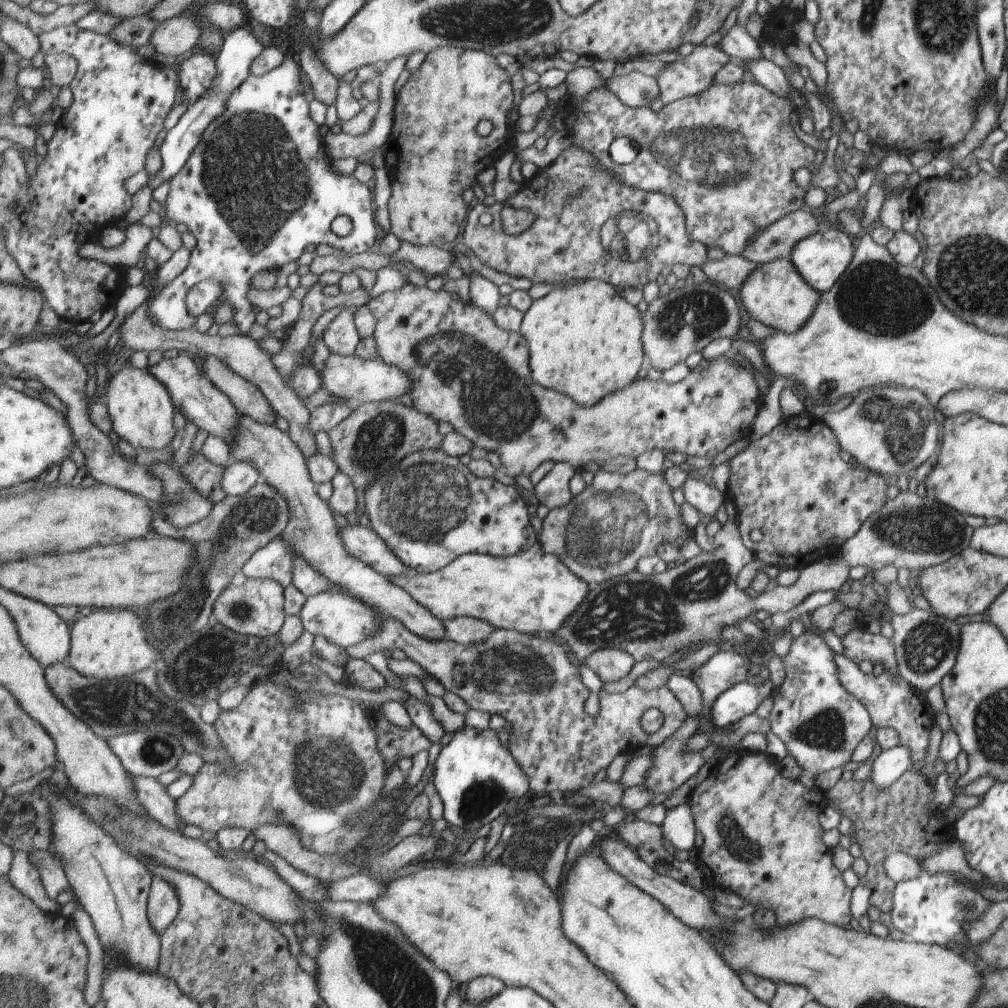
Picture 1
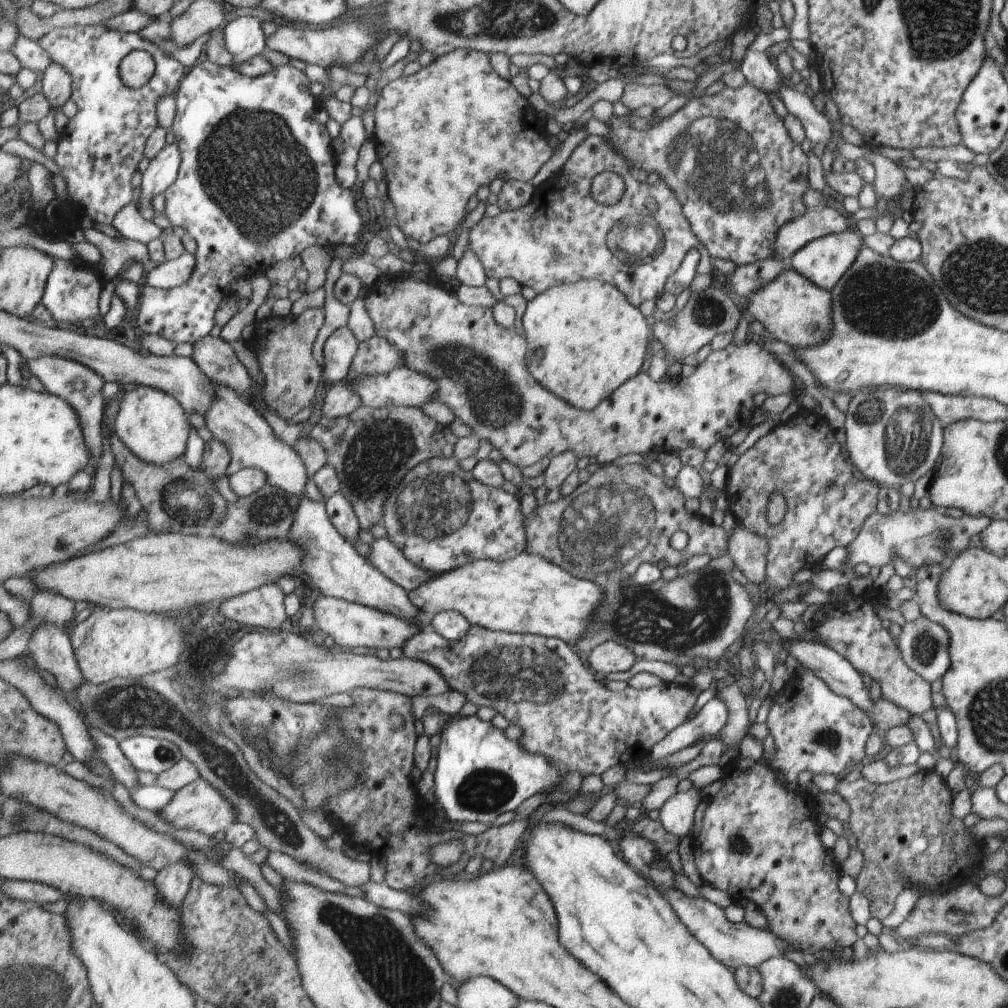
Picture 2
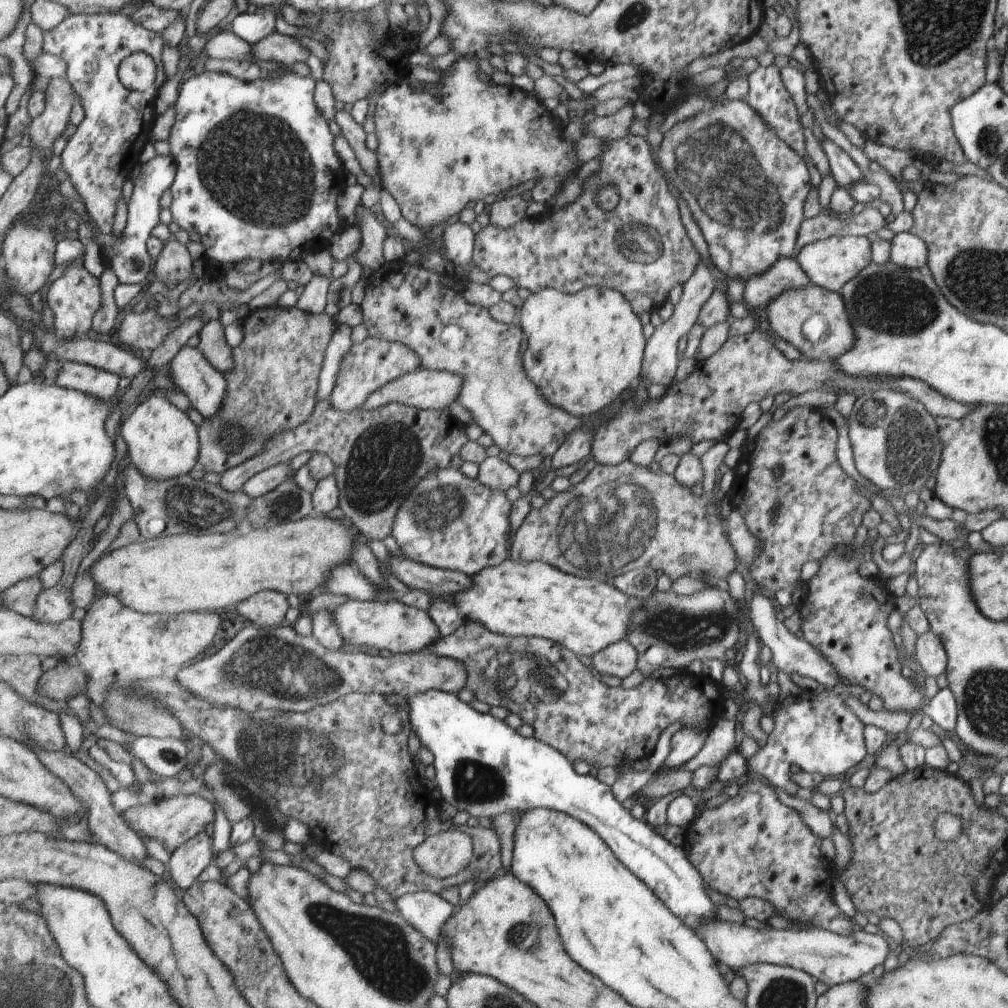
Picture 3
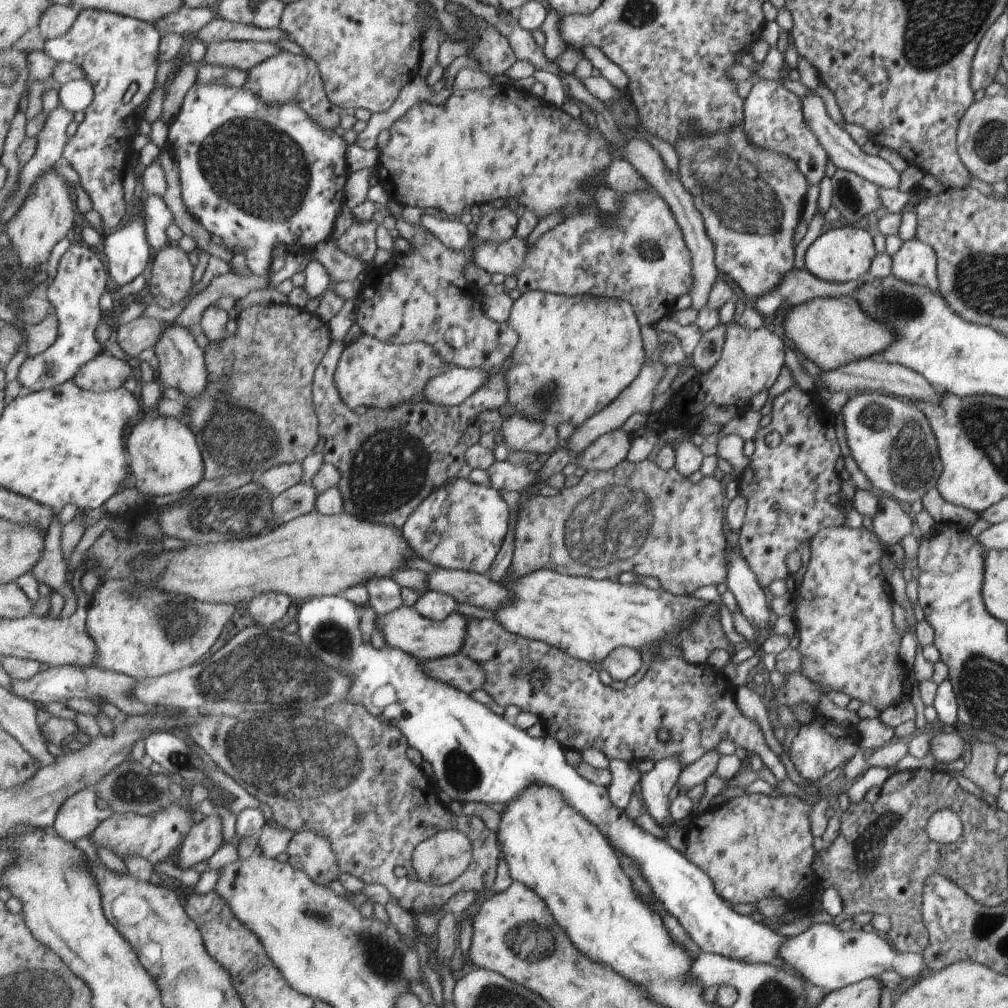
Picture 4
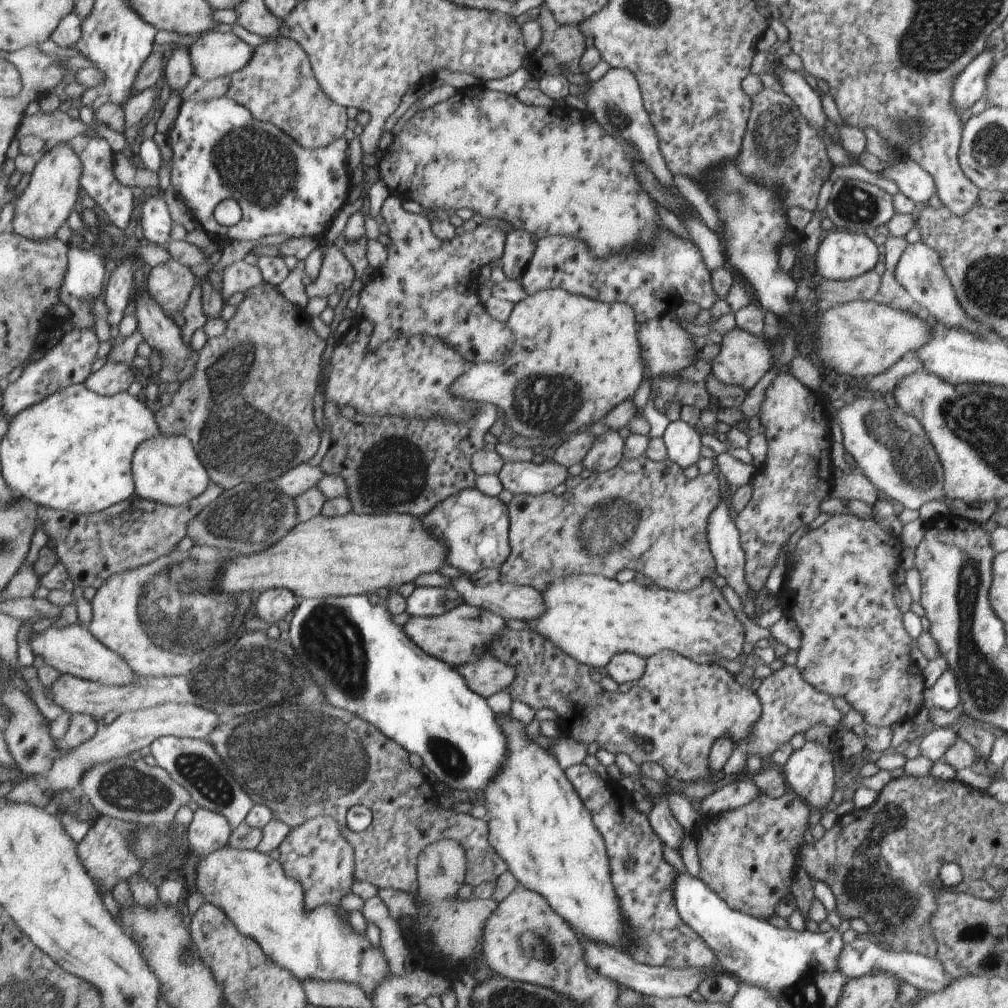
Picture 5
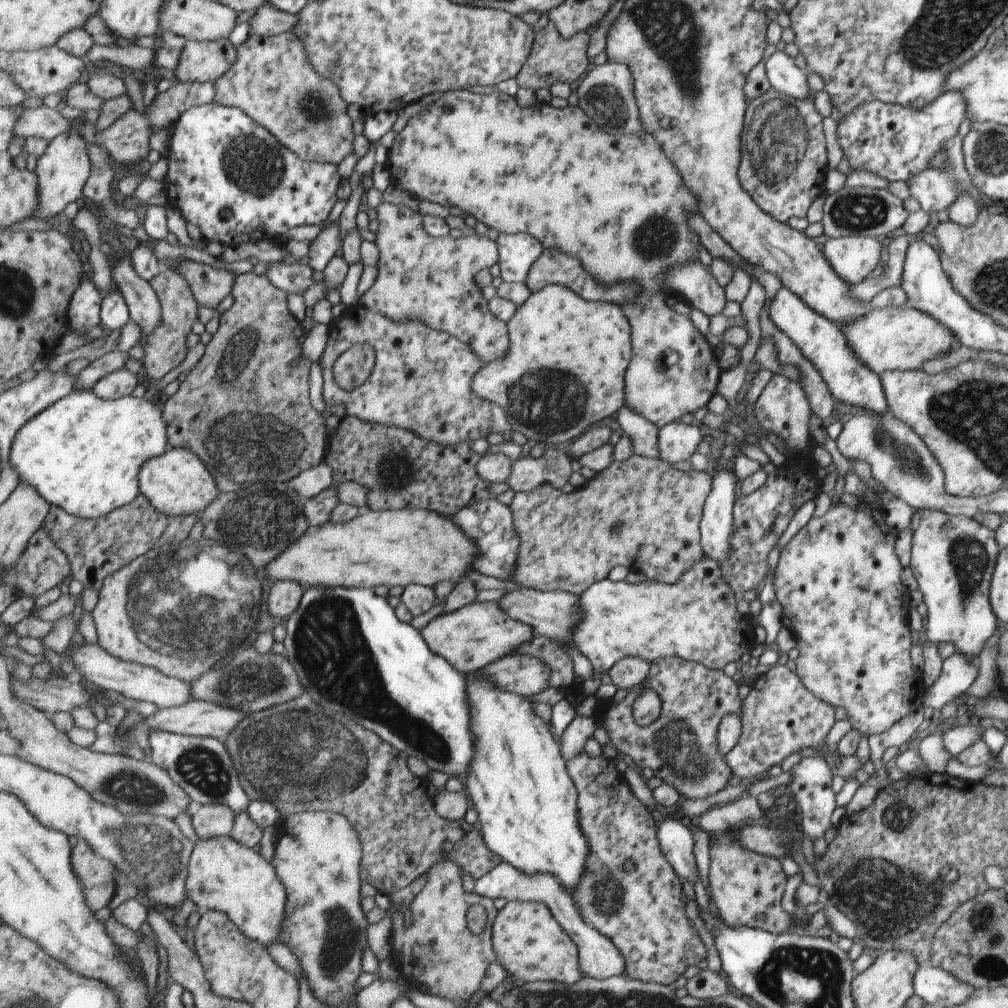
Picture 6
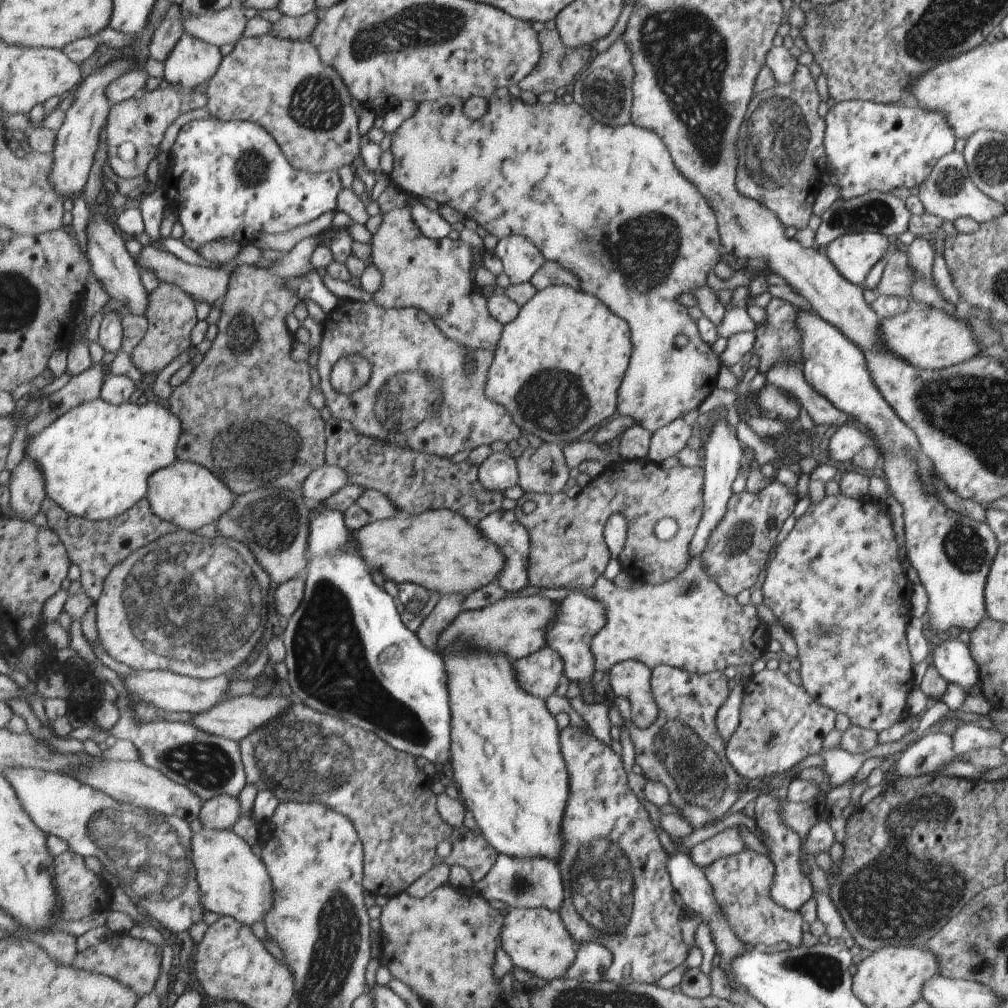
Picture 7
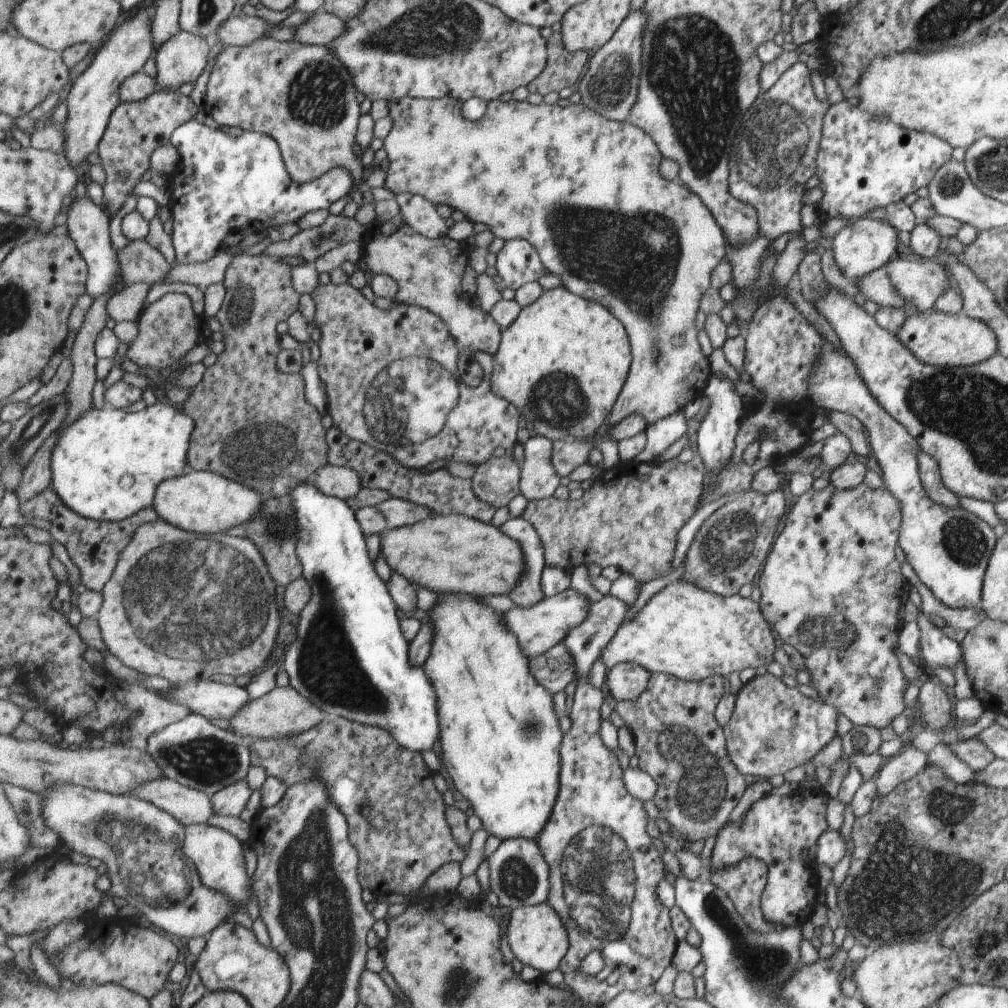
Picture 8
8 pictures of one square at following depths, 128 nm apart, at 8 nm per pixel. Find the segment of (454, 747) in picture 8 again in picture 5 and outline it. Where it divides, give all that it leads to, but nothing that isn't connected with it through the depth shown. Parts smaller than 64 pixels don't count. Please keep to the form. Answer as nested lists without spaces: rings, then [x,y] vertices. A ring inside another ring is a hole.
[[[499,713],[496,723],[508,740],[508,755],[504,756],[505,768],[485,786],[483,798],[475,800],[483,804],[486,815],[488,845],[501,857],[506,870],[515,878],[518,886],[540,893],[569,924],[573,930],[587,940],[611,942],[617,948],[623,948],[627,942],[627,928],[621,920],[617,898],[613,896],[613,888],[609,882],[609,867],[606,848],[601,835],[593,826],[589,811],[583,806],[577,791],[564,775],[555,757],[525,735],[525,725],[512,719],[510,715]]]

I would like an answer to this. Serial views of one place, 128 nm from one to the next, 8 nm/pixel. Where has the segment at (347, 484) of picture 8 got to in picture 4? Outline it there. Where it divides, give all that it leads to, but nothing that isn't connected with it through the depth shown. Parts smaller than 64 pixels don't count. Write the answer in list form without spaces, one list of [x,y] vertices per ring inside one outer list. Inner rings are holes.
[[[285,463],[265,471],[259,478],[259,484],[276,498],[286,490],[297,486],[301,480],[303,480],[301,463]]]

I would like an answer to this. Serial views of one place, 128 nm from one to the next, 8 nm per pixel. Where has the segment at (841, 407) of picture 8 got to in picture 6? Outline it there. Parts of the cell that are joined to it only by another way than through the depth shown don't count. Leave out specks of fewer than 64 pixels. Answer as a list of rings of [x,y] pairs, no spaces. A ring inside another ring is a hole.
[[[783,286],[774,295],[768,315],[773,324],[798,348],[801,356],[813,365],[833,399],[849,406],[859,406],[869,413],[890,413],[879,375],[853,354],[846,336],[833,321],[816,313],[800,297]],[[913,510],[908,528],[911,530],[909,568],[922,594],[927,610],[925,634],[934,642],[951,642],[955,651],[963,653],[973,662],[977,660],[981,645],[995,630],[995,617],[991,602],[987,602],[987,586],[995,570],[996,559],[1001,551],[996,543],[995,532],[980,525],[974,518],[949,515],[932,510]]]

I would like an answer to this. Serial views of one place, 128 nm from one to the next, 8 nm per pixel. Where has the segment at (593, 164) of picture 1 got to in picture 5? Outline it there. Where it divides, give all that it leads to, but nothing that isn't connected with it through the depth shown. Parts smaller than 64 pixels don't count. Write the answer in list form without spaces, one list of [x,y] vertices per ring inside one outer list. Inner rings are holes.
[[[659,228],[658,236],[652,243],[652,250],[637,251],[631,253],[615,253],[607,255],[603,259],[594,259],[588,248],[575,238],[567,236],[545,236],[538,238],[532,258],[527,262],[526,268],[517,279],[525,295],[534,294],[541,290],[551,288],[563,289],[572,295],[581,295],[604,303],[624,302],[636,312],[636,319],[643,322],[645,319],[657,319],[669,313],[674,314],[675,309],[682,302],[695,302],[700,309],[709,309],[719,299],[711,283],[711,272],[704,264],[700,255],[700,249],[691,241],[676,238],[665,228]]]

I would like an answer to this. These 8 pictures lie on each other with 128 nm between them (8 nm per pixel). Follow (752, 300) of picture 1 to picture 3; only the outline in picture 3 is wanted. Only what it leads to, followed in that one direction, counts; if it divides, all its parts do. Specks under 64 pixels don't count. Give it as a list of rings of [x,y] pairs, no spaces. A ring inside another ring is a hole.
[[[811,284],[802,289],[789,289],[776,296],[765,309],[769,326],[775,335],[791,344],[800,352],[802,358],[811,362],[817,359],[833,361],[847,351],[851,351],[856,344],[856,334],[850,323],[847,304],[836,291],[829,291]],[[813,314],[821,314],[823,322],[829,326],[829,334],[825,334],[819,342],[807,342],[801,334],[801,324]]]

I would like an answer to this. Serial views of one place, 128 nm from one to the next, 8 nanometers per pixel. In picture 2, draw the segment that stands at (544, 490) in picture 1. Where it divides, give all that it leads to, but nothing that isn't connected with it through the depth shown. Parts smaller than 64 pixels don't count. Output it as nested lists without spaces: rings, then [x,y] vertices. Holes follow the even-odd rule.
[[[564,450],[550,457],[548,466],[543,472],[543,484],[547,488],[544,500],[554,503],[560,496],[559,485],[571,472],[576,471],[577,456],[572,450]]]

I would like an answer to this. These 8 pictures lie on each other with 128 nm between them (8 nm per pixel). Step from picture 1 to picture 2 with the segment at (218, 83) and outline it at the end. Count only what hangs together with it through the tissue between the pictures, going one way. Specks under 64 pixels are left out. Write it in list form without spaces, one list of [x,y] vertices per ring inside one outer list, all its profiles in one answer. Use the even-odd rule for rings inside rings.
[[[242,16],[233,19],[223,27],[224,41],[234,56],[231,64],[238,70],[241,63],[254,59],[267,48],[267,38],[263,32],[263,21],[255,16]],[[178,141],[167,145],[155,155],[142,175],[142,183],[137,191],[137,211],[147,221],[154,221],[159,212],[153,208],[153,198],[167,189],[177,180],[182,163],[182,152]]]

